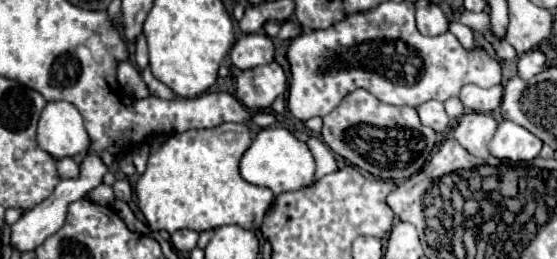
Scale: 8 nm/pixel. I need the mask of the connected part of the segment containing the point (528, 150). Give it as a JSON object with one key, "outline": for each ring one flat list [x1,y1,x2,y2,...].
{"outline":[[501,122,489,144,489,154,503,160,533,160,541,152,541,140,515,122]]}

